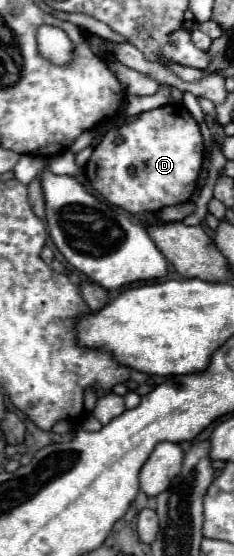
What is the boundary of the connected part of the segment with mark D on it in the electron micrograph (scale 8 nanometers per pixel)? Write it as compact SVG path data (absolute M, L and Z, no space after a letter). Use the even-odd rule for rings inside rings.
M166 104L108 130L94 148L84 170L94 194L128 214L138 216L188 202L194 194L202 160L204 140L198 122L184 106ZM116 136L124 136L126 142L114 144ZM132 167L134 172L130 172Z

